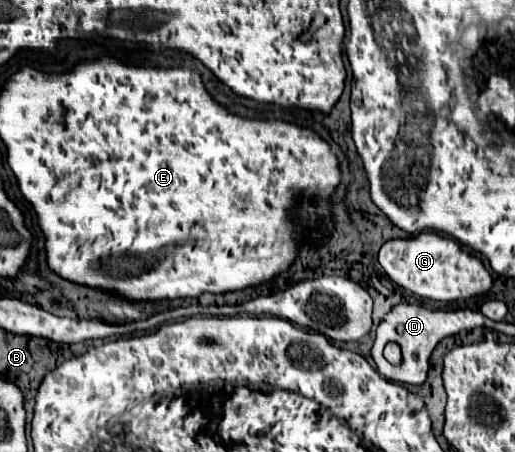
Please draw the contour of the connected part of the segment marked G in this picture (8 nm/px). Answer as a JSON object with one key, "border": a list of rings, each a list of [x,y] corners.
{"border":[[[421,232],[417,236],[391,238],[383,242],[379,250],[379,264],[395,284],[423,298],[441,302],[467,300],[471,296],[489,292],[493,286],[493,278],[483,266],[481,258],[463,250],[457,240],[435,232]]]}

